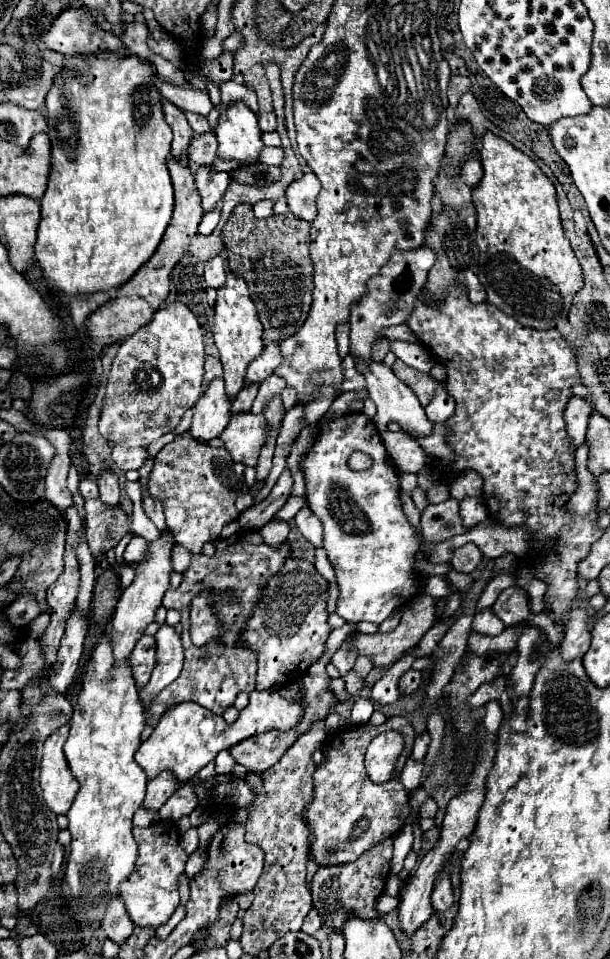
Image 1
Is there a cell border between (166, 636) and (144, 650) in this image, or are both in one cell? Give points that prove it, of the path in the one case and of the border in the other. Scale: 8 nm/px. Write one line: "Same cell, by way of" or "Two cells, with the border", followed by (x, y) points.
Two cells, with the border (138, 689), (142, 689), (142, 686), (147, 685), (149, 679), (151, 678), (152, 672), (154, 671), (154, 666), (156, 665), (155, 636)

